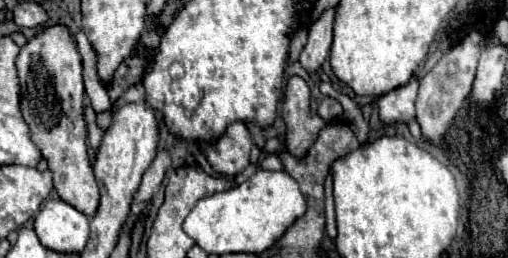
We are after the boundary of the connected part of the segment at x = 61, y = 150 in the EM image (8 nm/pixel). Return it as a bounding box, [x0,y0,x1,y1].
[17,25,99,217]

